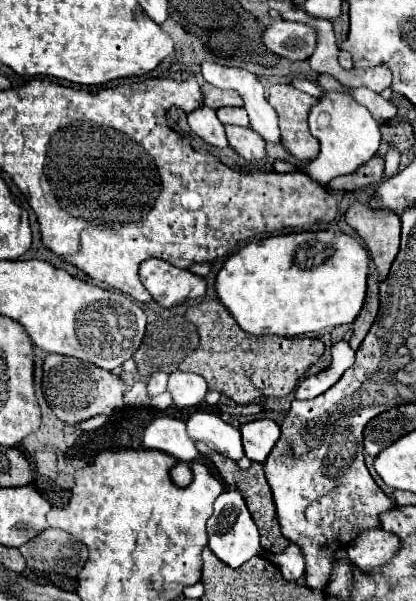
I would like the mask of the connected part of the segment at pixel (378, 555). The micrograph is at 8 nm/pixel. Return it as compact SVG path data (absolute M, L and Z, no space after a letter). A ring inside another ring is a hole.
M368 529L362 531L362 535L348 545L346 553L356 567L370 571L388 563L392 555L398 551L398 547L400 539L396 535L386 533L382 529Z

